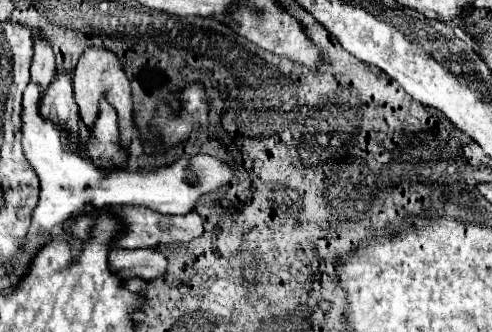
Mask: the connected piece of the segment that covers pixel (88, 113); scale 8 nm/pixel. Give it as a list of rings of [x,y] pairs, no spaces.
[[[87,48],[85,54],[79,58],[79,64],[75,68],[75,76],[73,76],[73,96],[75,102],[79,106],[79,116],[81,122],[93,130],[97,114],[99,114],[99,102],[107,100],[119,116],[119,130],[121,130],[121,140],[125,146],[125,150],[129,150],[131,140],[133,140],[133,114],[131,114],[131,88],[129,88],[129,80],[125,76],[125,72],[121,70],[121,62],[117,60],[117,56],[109,50],[103,48]]]

